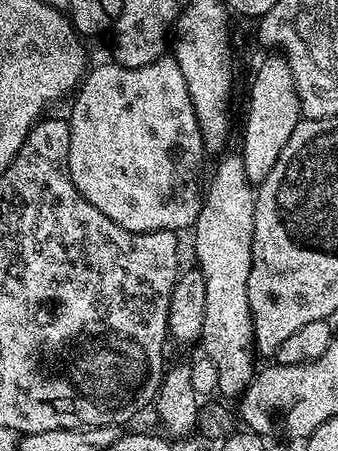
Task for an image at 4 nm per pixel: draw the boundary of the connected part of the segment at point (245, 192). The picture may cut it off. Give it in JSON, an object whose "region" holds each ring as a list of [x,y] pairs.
{"region":[[[225,154],[220,157],[217,169],[213,172],[213,181],[208,181],[203,192],[201,209],[197,215],[197,223],[191,229],[193,248],[197,251],[196,263],[199,265],[206,282],[206,309],[203,317],[203,328],[199,339],[200,346],[205,347],[213,368],[217,371],[217,388],[225,396],[240,397],[255,375],[253,356],[255,357],[255,341],[253,338],[253,315],[247,298],[247,278],[251,278],[253,265],[253,219],[255,218],[254,181],[247,178],[247,170],[243,170],[243,158],[239,154]]]}

